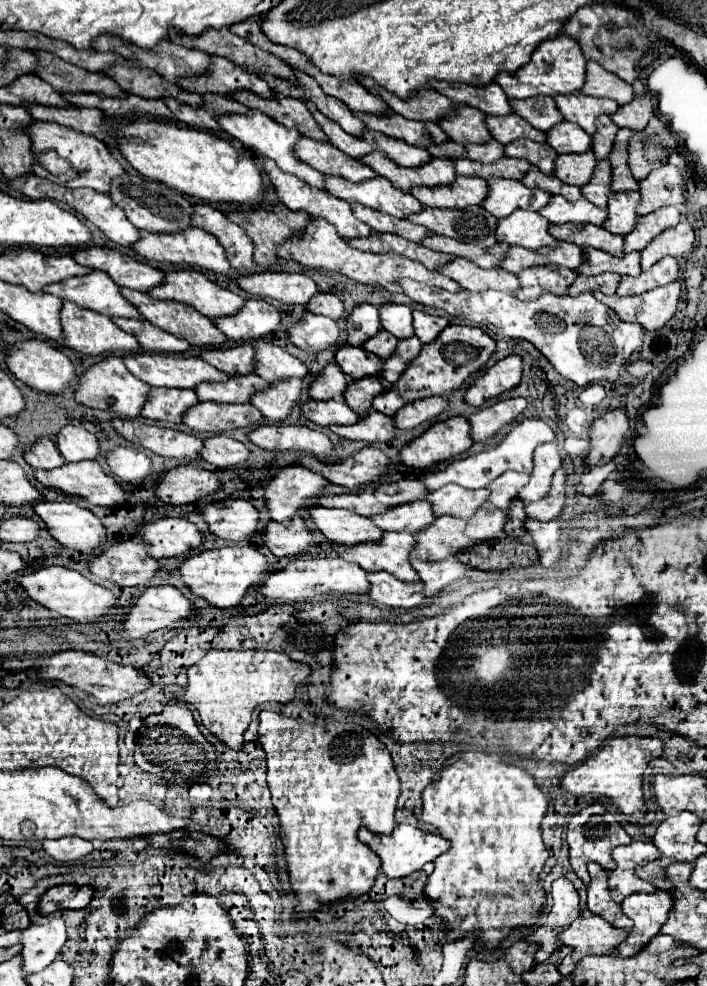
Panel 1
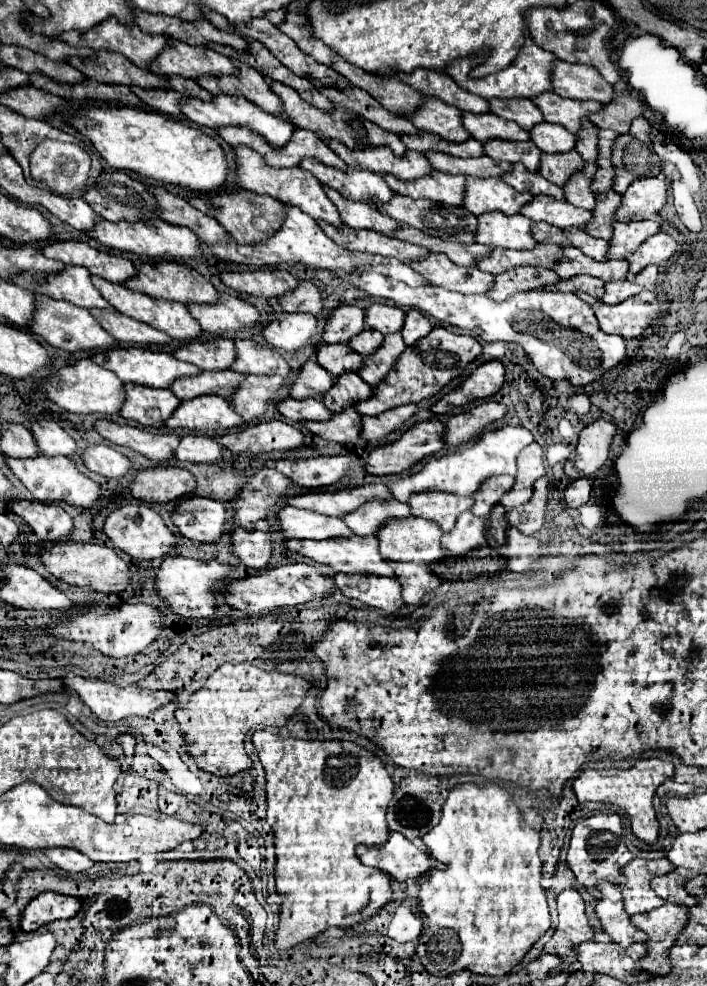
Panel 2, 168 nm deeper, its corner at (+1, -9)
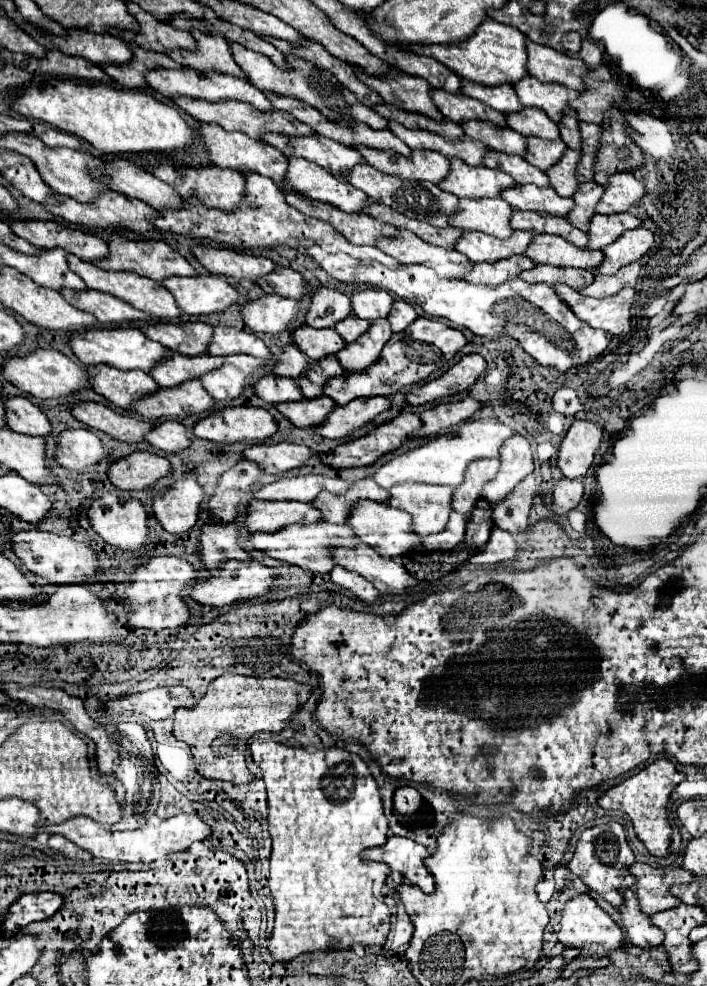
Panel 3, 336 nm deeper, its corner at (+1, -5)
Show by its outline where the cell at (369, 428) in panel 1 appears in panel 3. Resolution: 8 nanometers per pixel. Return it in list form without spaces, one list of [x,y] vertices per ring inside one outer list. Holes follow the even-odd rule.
[[[324,395],[324,397],[304,399],[304,401],[286,401],[284,405],[276,405],[274,403],[274,407],[292,425],[296,425],[300,429],[314,429],[314,427],[318,427],[326,419],[330,409],[334,407],[334,401]]]

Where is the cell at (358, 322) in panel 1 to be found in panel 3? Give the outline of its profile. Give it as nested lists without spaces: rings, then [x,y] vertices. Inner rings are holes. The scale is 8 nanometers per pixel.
[[[318,287],[312,291],[312,303],[306,313],[306,323],[310,327],[322,329],[322,327],[334,327],[338,321],[346,319],[352,309],[350,309],[350,299],[334,289],[328,287]]]

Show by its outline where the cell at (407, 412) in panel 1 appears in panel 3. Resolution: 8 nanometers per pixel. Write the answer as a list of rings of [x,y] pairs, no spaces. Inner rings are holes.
[[[384,397],[352,399],[344,407],[336,405],[336,409],[332,409],[332,413],[328,415],[328,421],[324,421],[324,425],[320,425],[320,429],[314,429],[314,431],[328,439],[340,439],[344,435],[358,431],[360,427],[364,427],[364,423],[368,423],[388,407],[390,407],[390,401]]]

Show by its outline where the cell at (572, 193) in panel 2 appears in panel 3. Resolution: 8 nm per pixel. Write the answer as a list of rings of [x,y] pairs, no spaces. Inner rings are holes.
[[[568,149],[564,151],[564,157],[560,157],[560,161],[556,165],[552,165],[552,169],[548,169],[548,179],[550,179],[550,187],[562,195],[562,197],[572,197],[572,193],[578,189],[578,181],[576,181],[576,165],[580,161],[580,151]]]

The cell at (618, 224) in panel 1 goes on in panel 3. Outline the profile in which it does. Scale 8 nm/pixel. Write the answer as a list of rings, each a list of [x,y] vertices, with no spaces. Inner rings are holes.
[[[594,181],[580,183],[580,189],[572,195],[572,199],[574,199],[572,213],[568,213],[566,219],[568,219],[576,229],[586,231],[586,229],[588,229],[588,221],[590,221],[590,217],[594,215],[594,207],[596,207],[596,203],[600,201],[602,193],[604,193],[604,187],[596,185]]]

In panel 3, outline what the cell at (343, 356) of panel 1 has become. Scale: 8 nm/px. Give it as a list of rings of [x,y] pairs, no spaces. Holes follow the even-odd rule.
[[[310,325],[296,327],[292,331],[292,339],[296,347],[312,361],[318,361],[326,355],[334,355],[346,345],[334,329],[312,329]]]

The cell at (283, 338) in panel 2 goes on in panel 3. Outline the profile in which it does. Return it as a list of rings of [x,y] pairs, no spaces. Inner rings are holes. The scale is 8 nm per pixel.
[[[262,295],[254,301],[248,301],[240,307],[244,323],[252,331],[260,333],[280,333],[286,331],[292,319],[298,313],[298,305],[294,299],[280,295]]]

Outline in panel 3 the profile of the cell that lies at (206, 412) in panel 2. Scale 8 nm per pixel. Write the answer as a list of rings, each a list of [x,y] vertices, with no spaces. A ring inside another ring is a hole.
[[[186,381],[184,385],[176,385],[176,389],[158,389],[156,393],[134,401],[130,409],[146,419],[166,419],[166,417],[186,417],[196,413],[206,413],[212,409],[214,399],[202,387],[202,383]]]

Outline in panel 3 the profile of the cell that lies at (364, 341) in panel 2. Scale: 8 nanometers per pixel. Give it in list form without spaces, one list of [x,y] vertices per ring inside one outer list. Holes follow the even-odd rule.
[[[356,315],[346,317],[344,321],[338,321],[338,323],[336,323],[336,331],[340,333],[340,337],[342,337],[346,343],[352,343],[352,341],[358,339],[360,335],[364,335],[368,327],[370,327],[370,321],[364,321],[364,319],[356,317]]]

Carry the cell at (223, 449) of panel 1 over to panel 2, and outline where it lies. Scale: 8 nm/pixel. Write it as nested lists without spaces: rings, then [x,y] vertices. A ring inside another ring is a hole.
[[[184,435],[176,449],[176,459],[190,463],[218,463],[222,455],[224,447],[206,435]]]

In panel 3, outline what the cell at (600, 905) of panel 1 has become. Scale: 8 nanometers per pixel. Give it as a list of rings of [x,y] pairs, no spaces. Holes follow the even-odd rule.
[[[626,889],[622,893],[624,893],[624,905],[620,907],[620,917],[628,941],[634,947],[644,947],[644,949],[660,947],[664,941],[664,931],[654,927],[650,923],[650,917],[640,911],[638,897],[632,889]]]

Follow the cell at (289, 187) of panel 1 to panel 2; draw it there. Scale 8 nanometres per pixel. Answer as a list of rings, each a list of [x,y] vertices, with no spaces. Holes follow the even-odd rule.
[[[236,147],[234,153],[238,157],[238,183],[242,189],[250,189],[258,195],[270,195],[270,197],[282,201],[284,205],[294,205],[294,207],[302,209],[304,213],[308,213],[310,217],[314,217],[316,221],[326,221],[332,227],[344,225],[344,221],[340,221],[340,213],[338,213],[336,205],[332,205],[332,201],[324,193],[324,187],[312,177],[312,173],[308,173],[300,167],[274,169],[274,167],[264,163],[260,153],[256,153],[248,147]]]

